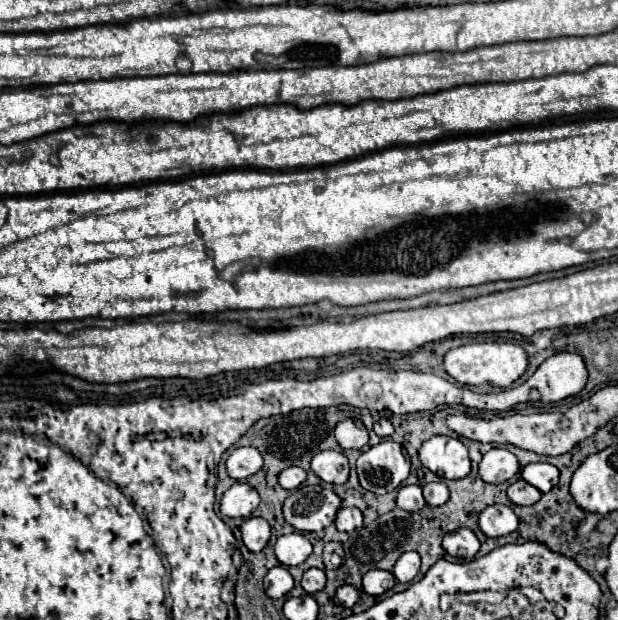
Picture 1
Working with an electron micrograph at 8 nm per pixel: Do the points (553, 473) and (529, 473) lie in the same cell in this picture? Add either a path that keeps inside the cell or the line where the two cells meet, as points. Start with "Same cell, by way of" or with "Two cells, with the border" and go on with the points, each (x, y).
Same cell, by way of (548, 469)

